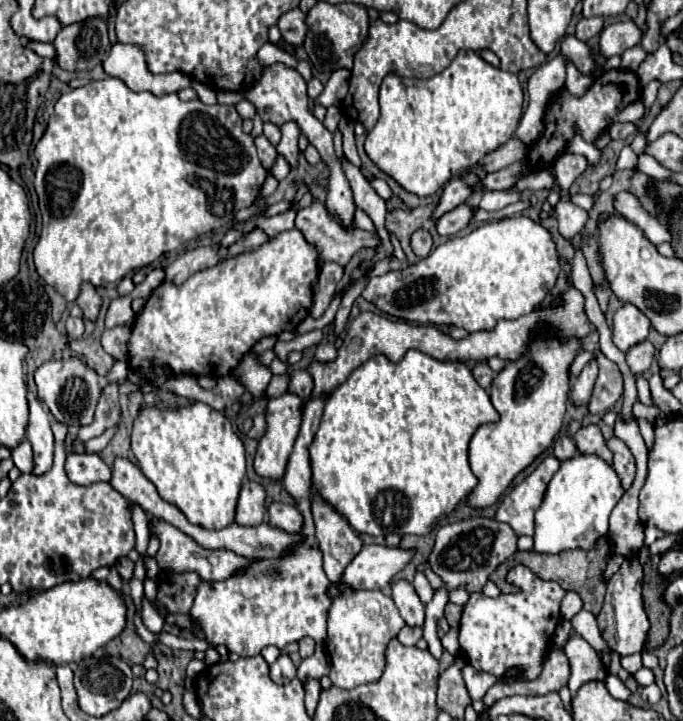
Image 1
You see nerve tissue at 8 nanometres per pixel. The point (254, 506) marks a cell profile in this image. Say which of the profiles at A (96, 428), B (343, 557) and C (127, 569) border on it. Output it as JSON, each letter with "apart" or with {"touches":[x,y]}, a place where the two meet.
{"A":"apart","B":"apart","C":"apart"}

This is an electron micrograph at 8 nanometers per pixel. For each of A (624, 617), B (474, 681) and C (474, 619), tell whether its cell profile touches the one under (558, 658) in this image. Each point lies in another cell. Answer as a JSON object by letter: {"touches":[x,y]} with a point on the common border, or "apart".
{"A":"apart","B":{"touches":[490,687]},"C":{"touches":[537,676]}}

